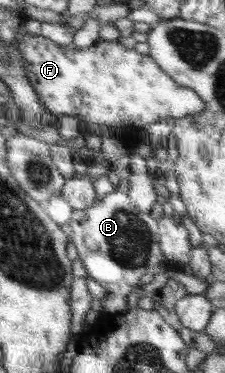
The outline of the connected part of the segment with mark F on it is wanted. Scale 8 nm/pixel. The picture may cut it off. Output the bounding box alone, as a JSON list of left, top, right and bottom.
[17,33,205,138]

